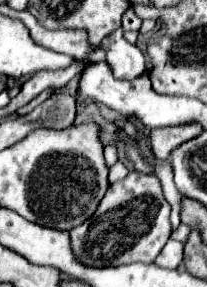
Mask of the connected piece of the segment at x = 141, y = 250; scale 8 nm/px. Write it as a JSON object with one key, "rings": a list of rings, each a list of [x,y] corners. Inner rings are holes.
{"rings":[[[130,171],[122,181],[116,181],[108,187],[108,193],[100,201],[96,213],[88,217],[80,227],[70,231],[72,249],[80,261],[106,261],[108,265],[126,265],[126,263],[154,263],[156,255],[170,237],[170,203],[164,199],[160,181],[156,175],[144,175]]]}

